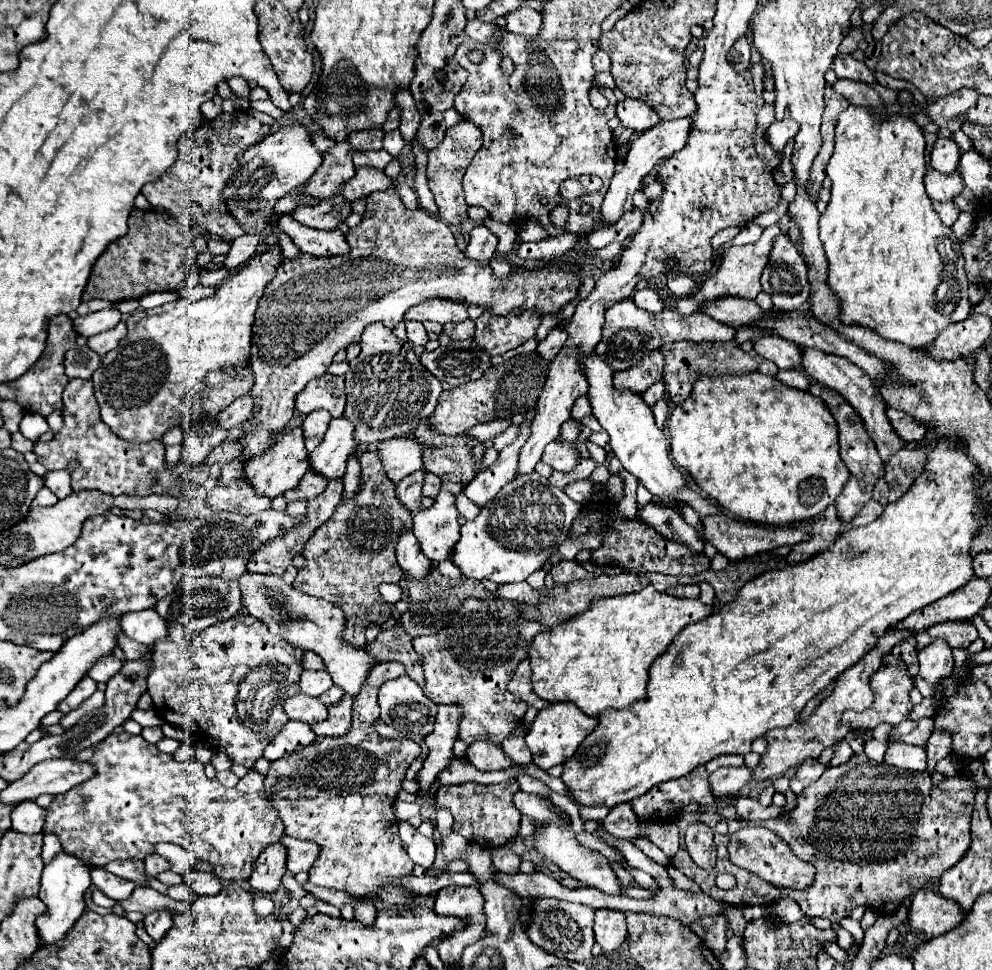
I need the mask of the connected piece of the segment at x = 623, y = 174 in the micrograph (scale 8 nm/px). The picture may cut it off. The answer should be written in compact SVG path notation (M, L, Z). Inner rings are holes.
M690 118L686 120L672 120L672 122L660 122L656 124L654 128L642 132L638 138L634 138L630 142L630 152L626 154L626 160L624 160L624 168L610 180L610 188L604 196L604 202L600 206L600 224L606 226L606 224L614 224L620 220L620 216L628 210L632 210L632 194L636 190L640 190L640 184L642 184L642 178L656 166L660 164L666 156L672 156L674 152L682 150L682 144L686 144L686 132L690 130Z

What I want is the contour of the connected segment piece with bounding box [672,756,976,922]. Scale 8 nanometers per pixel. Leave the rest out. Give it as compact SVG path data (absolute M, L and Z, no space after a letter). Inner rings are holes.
M852 756L846 764L826 768L820 780L816 780L802 794L798 794L794 810L782 812L778 818L764 822L766 828L778 832L778 836L782 836L790 844L790 848L800 860L808 860L816 866L816 880L806 892L778 892L780 888L770 888L770 884L758 880L758 876L750 876L750 872L742 868L732 868L730 862L718 862L716 868L710 872L698 870L684 846L684 832L690 824L694 824L694 814L678 814L676 824L680 828L680 850L672 858L672 864L676 870L692 878L704 894L730 906L768 906L788 896L810 918L828 918L830 922L840 922L856 906L866 906L878 912L880 916L886 916L896 912L904 898L912 896L916 890L926 886L928 880L940 878L942 872L952 868L962 858L972 840L970 816L976 794L974 790L974 786L932 786L932 778L926 776L926 772L906 772L900 768L890 768L888 764L874 764L866 756ZM720 872L734 874L738 880L736 888L716 888L714 878Z

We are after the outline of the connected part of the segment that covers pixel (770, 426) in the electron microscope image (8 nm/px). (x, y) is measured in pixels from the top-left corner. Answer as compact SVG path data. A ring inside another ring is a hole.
M760 372L720 378L702 376L688 400L672 410L668 430L674 462L722 508L744 522L786 526L810 520L838 498L848 480L848 468L844 468L838 454L838 426L826 404L818 396L784 386Z

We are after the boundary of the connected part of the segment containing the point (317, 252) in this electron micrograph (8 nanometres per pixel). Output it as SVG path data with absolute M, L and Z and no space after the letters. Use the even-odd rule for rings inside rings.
M290 214L280 216L278 226L282 232L286 232L294 240L294 244L304 254L322 258L322 256L338 256L338 254L350 252L346 236L338 228L336 230L306 228L304 224L298 224Z

